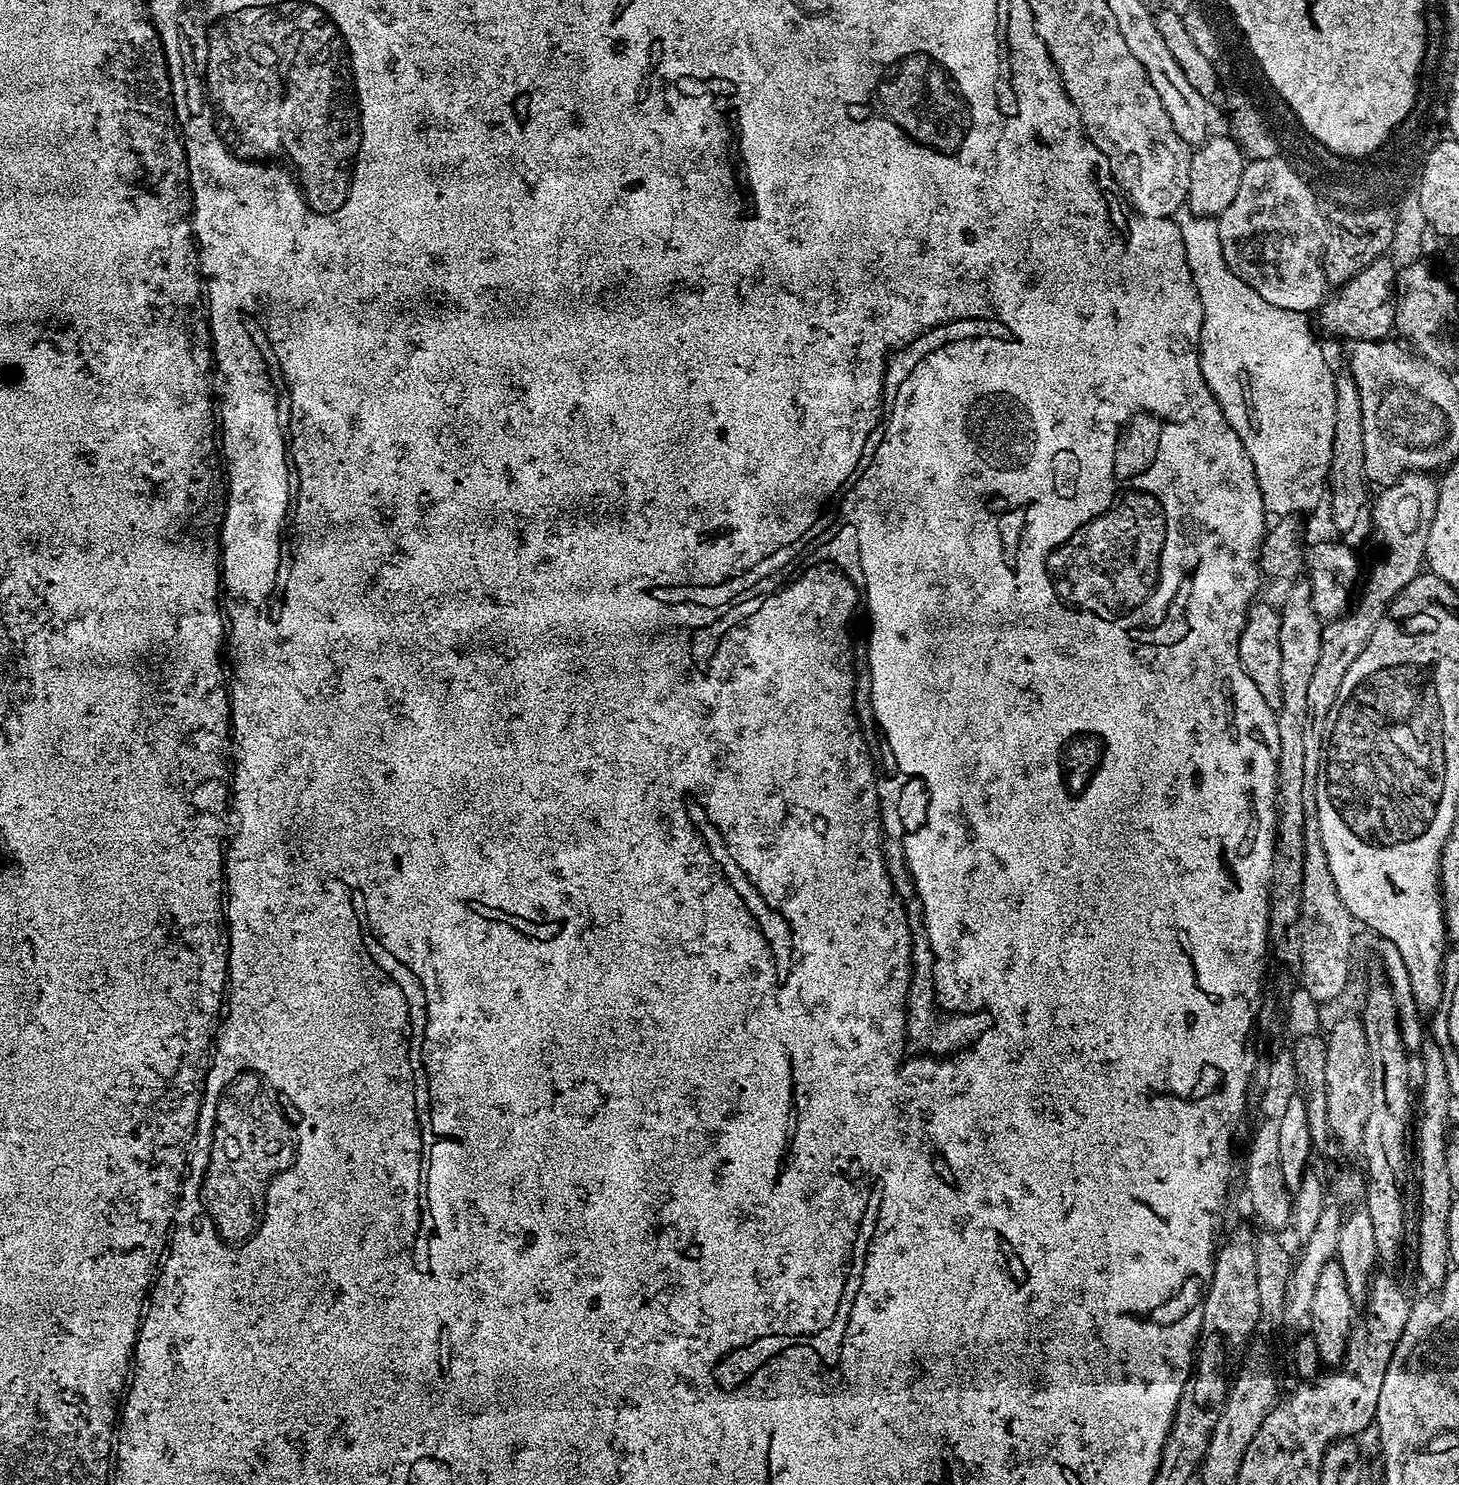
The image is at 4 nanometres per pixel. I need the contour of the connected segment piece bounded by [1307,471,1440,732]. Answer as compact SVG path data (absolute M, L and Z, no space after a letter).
M1407 471L1395 482L1383 489L1381 496L1377 498L1376 505L1371 505L1372 524L1374 526L1375 538L1386 548L1388 553L1384 556L1381 564L1376 564L1372 568L1372 573L1367 573L1366 587L1363 589L1362 595L1359 597L1360 605L1353 607L1351 611L1340 617L1339 620L1333 620L1323 625L1321 634L1321 653L1318 655L1318 664L1314 669L1314 676L1310 681L1310 690L1307 691L1307 705L1309 707L1310 717L1308 719L1309 731L1323 731L1328 717L1333 715L1335 699L1340 695L1340 687L1342 686L1342 678L1346 678L1346 670L1350 670L1350 666L1354 666L1354 658L1358 658L1358 654L1362 654L1362 650L1366 650L1366 646L1370 642L1370 638L1374 634L1374 630L1378 626L1378 622L1383 620L1384 615L1388 612L1388 608L1396 601L1396 596L1401 592L1415 576L1421 575L1422 569L1425 567L1427 554L1427 536L1428 529L1434 523L1435 510L1438 508L1438 496L1440 486L1435 475L1429 474L1427 471Z

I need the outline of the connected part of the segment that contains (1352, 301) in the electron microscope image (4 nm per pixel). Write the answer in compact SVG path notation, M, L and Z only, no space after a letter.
M1382 254L1374 262L1361 268L1345 284L1337 287L1324 300L1318 316L1324 319L1325 326L1334 335L1345 336L1348 342L1385 339L1396 327L1394 285L1397 271L1397 265Z

